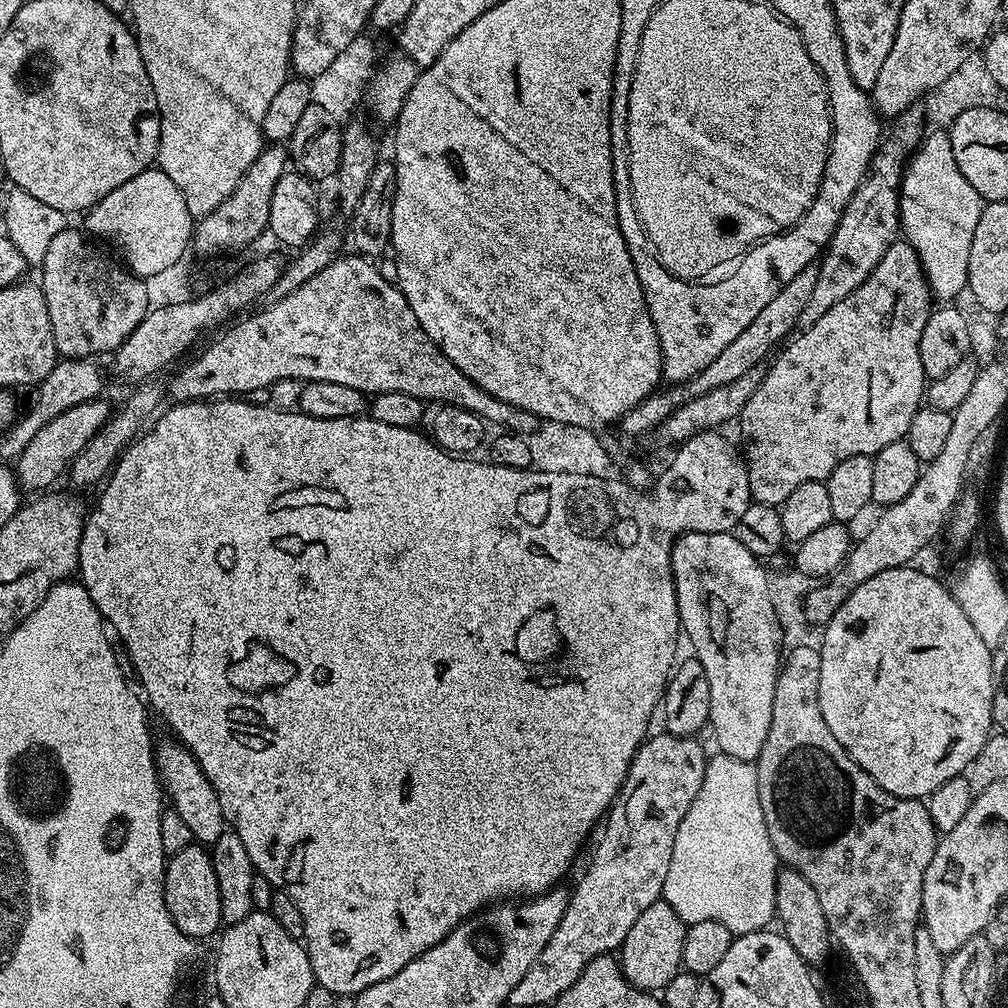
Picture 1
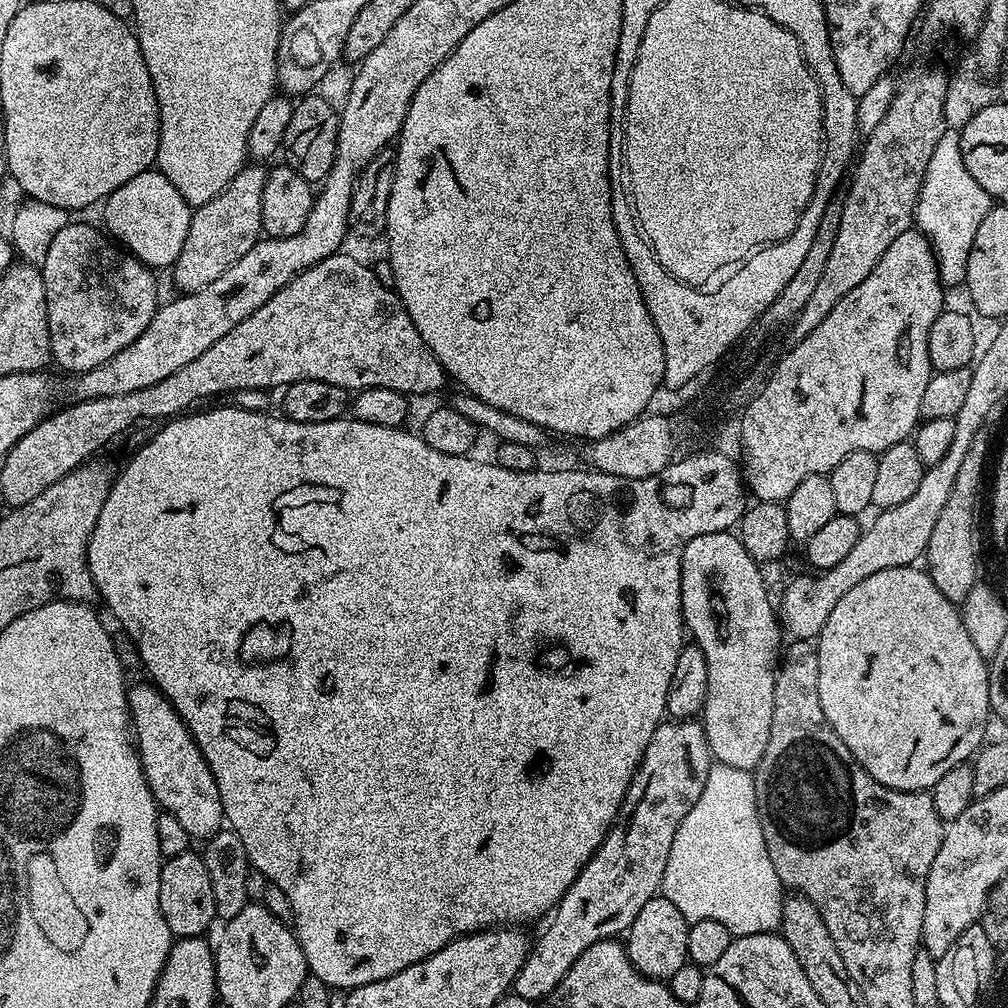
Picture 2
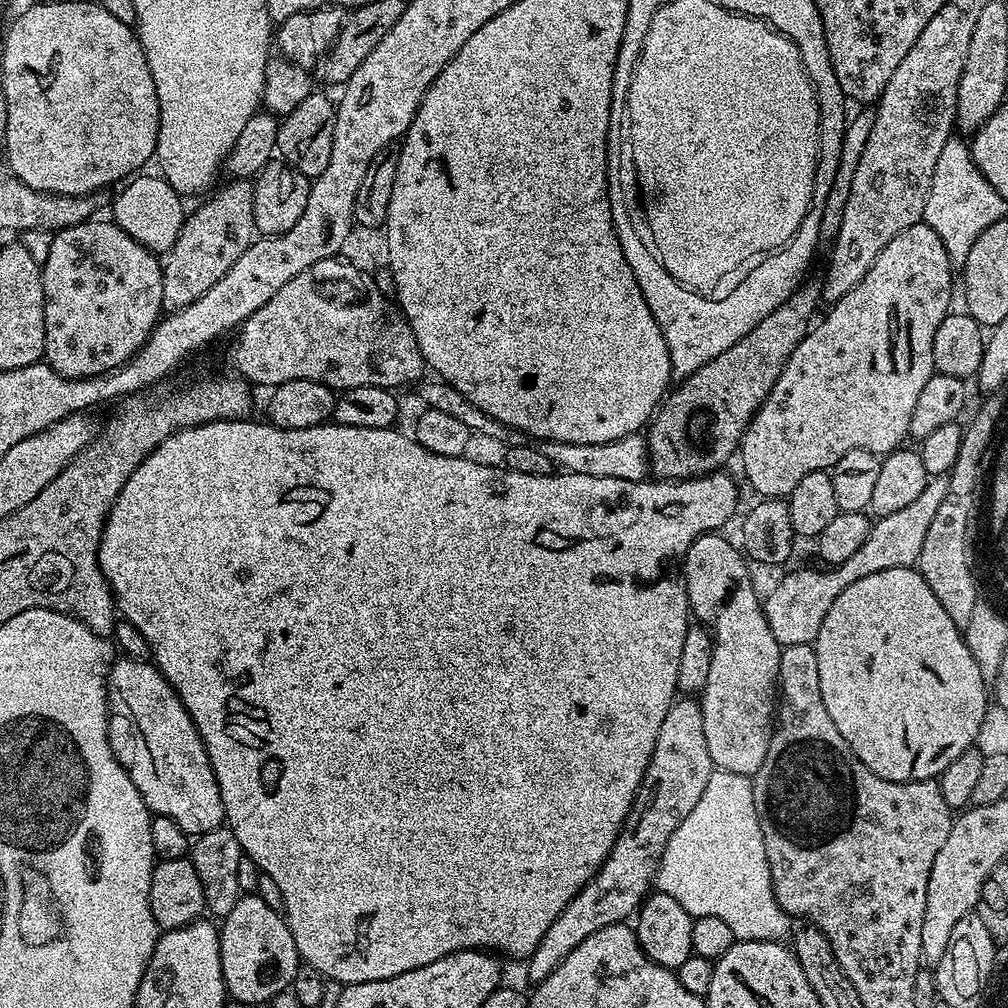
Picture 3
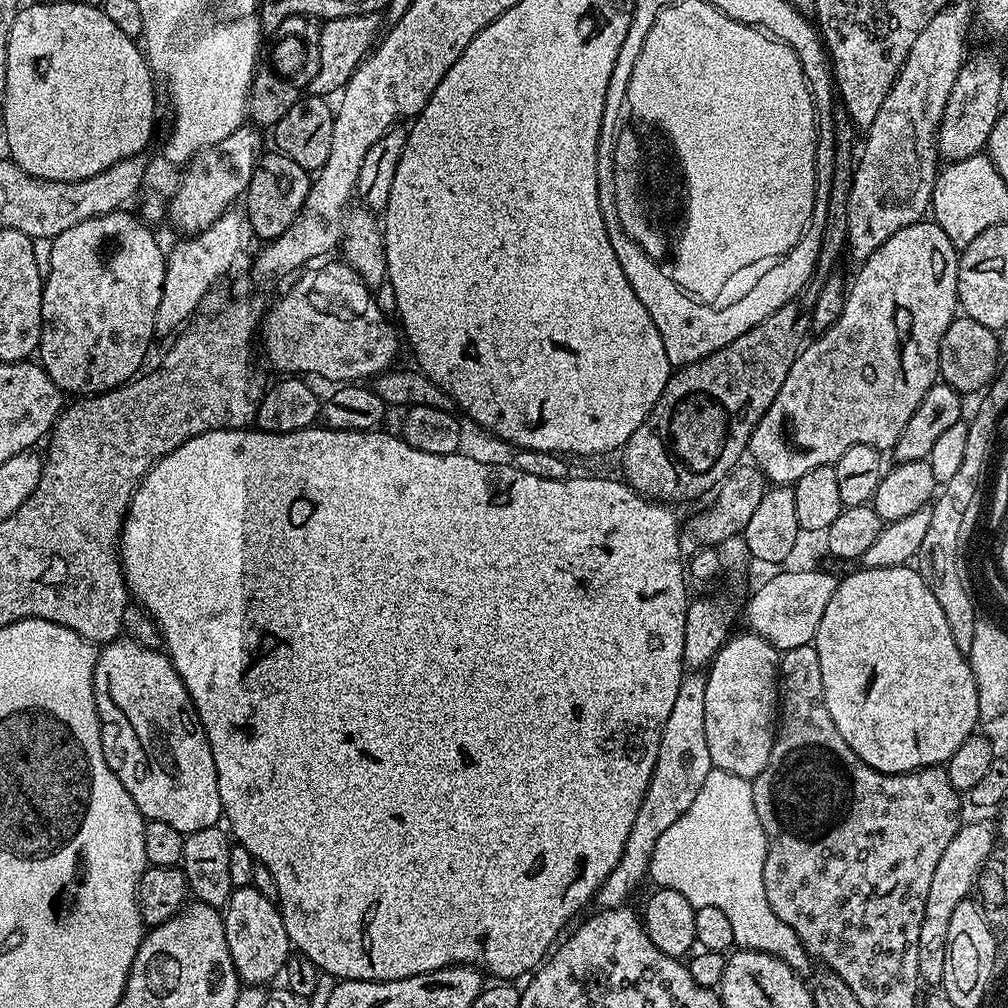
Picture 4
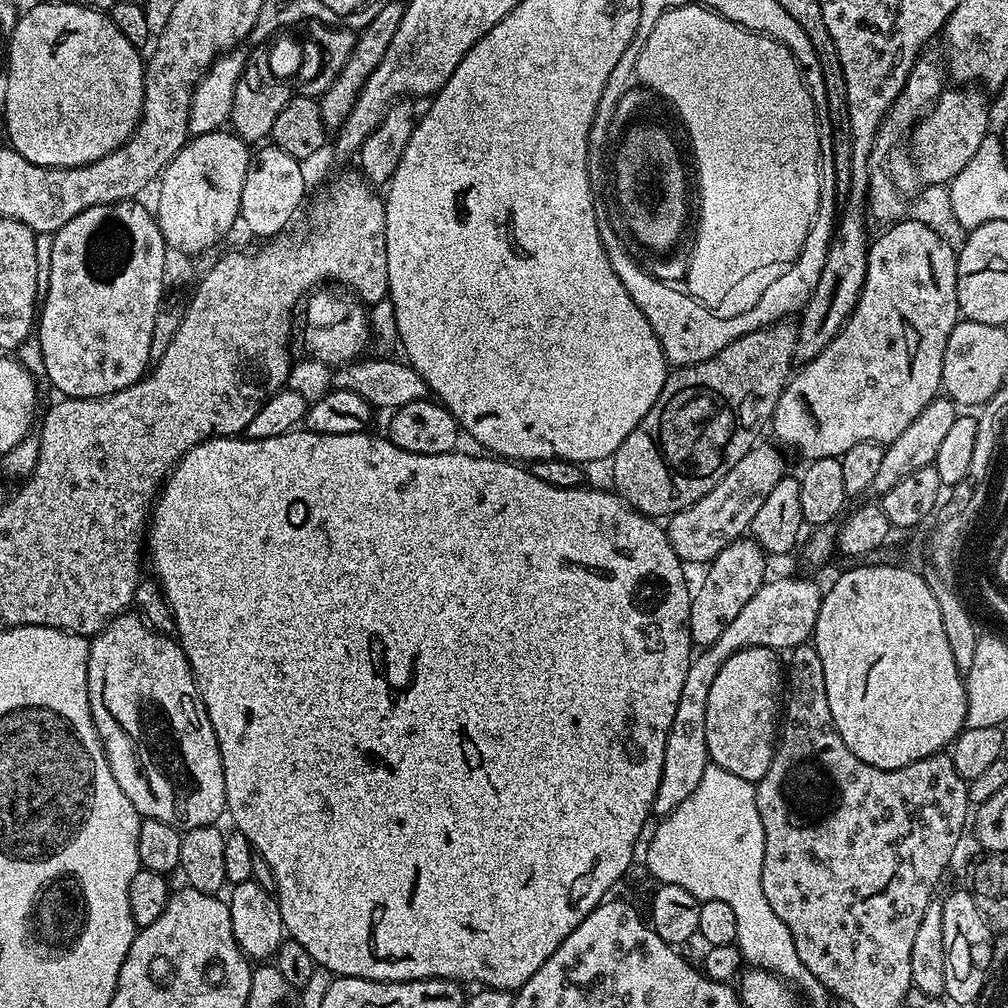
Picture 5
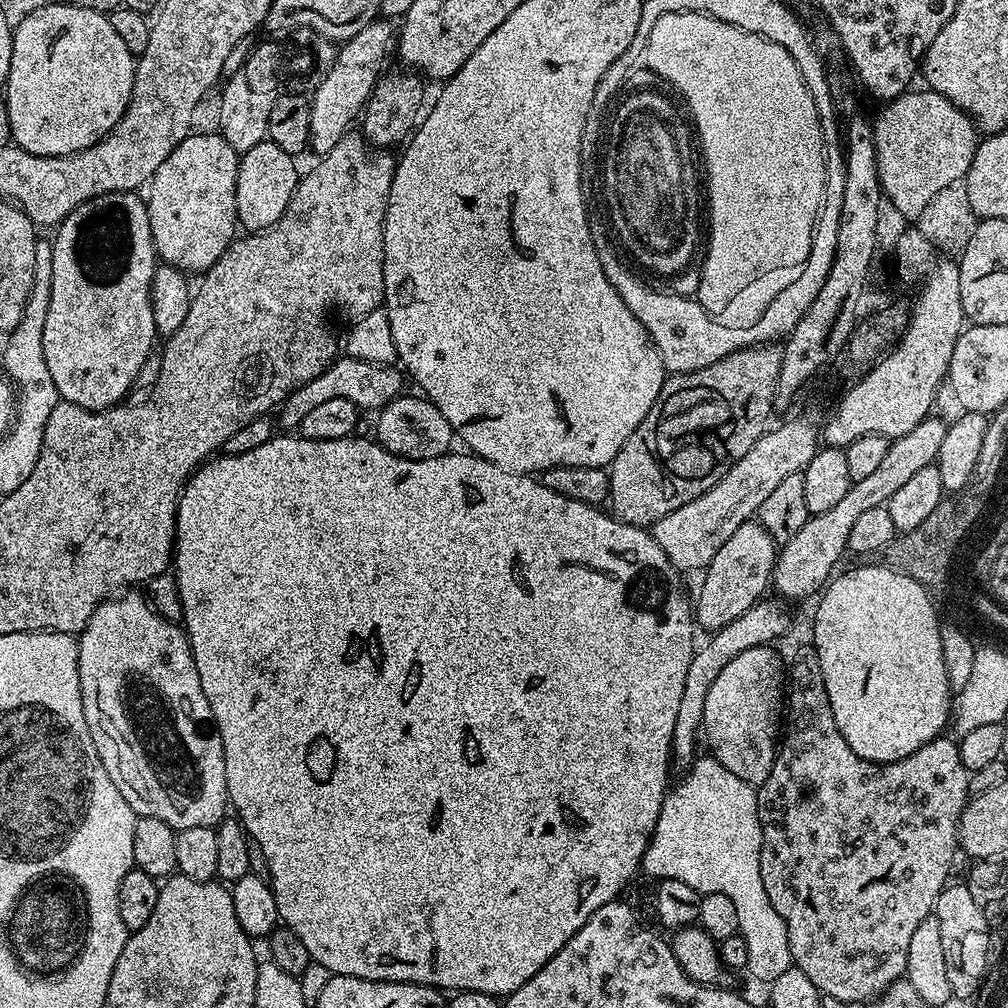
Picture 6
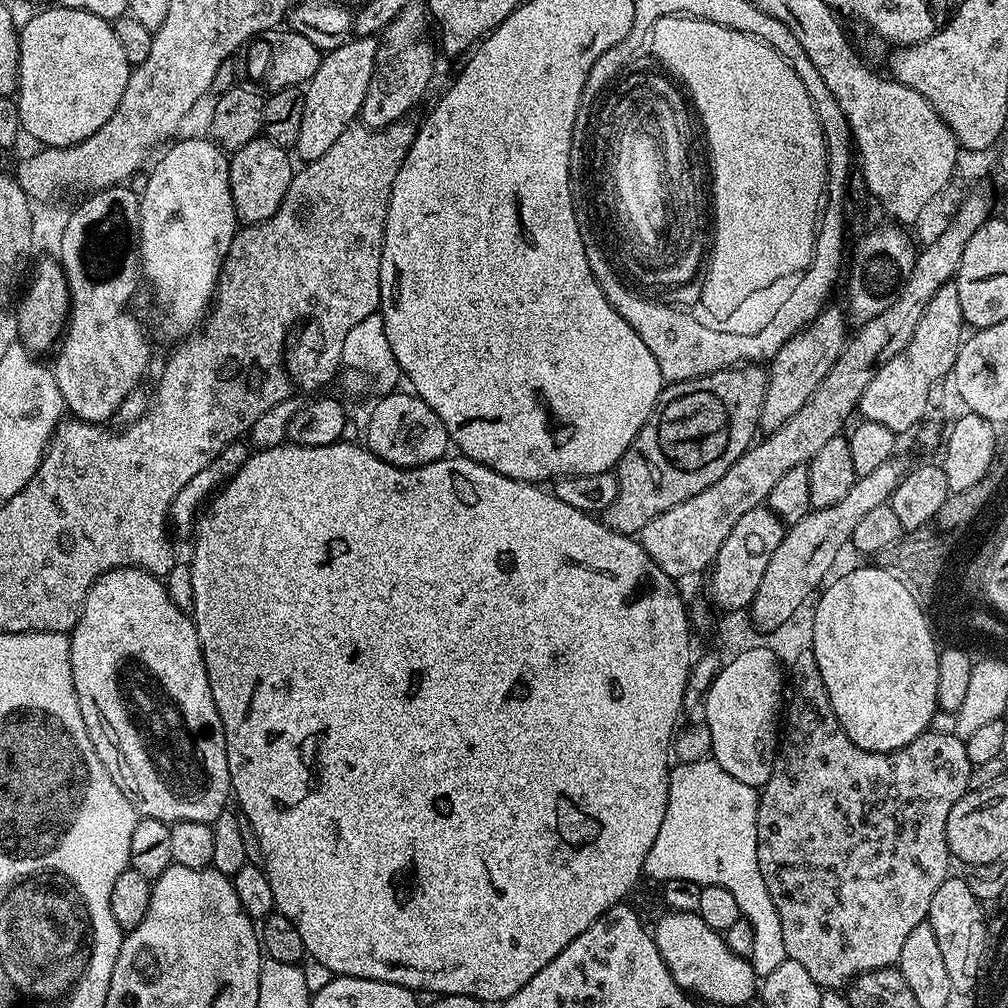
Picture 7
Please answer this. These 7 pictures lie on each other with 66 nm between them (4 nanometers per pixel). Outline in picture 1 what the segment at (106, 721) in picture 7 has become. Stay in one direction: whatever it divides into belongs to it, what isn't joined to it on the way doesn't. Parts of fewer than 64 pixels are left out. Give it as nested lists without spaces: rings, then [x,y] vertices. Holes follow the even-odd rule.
[[[168,738],[165,744],[157,743],[154,751],[156,753],[156,770],[162,781],[163,791],[170,799],[171,807],[175,808],[178,814],[182,814],[182,819],[186,821],[186,826],[190,826],[190,834],[193,841],[204,846],[211,846],[222,838],[226,830],[222,806],[218,806],[218,794],[214,786],[202,774],[202,766],[190,754],[190,750],[175,739]]]

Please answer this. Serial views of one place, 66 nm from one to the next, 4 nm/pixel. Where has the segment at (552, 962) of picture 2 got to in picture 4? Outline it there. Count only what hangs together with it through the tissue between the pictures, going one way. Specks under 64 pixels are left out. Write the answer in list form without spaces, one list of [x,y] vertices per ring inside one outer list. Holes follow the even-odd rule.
[[[692,670],[678,686],[670,718],[666,718],[666,726],[662,726],[658,762],[654,762],[650,786],[642,798],[642,806],[638,806],[638,818],[634,818],[634,826],[630,826],[622,858],[596,891],[594,904],[597,904],[597,909],[623,908],[629,903],[632,891],[648,876],[650,858],[658,838],[662,838],[662,834],[666,834],[666,830],[670,830],[670,826],[690,810],[694,798],[698,798],[698,790],[702,790],[706,782],[706,774],[710,774],[712,769],[710,746],[706,746],[706,676],[703,671]]]

